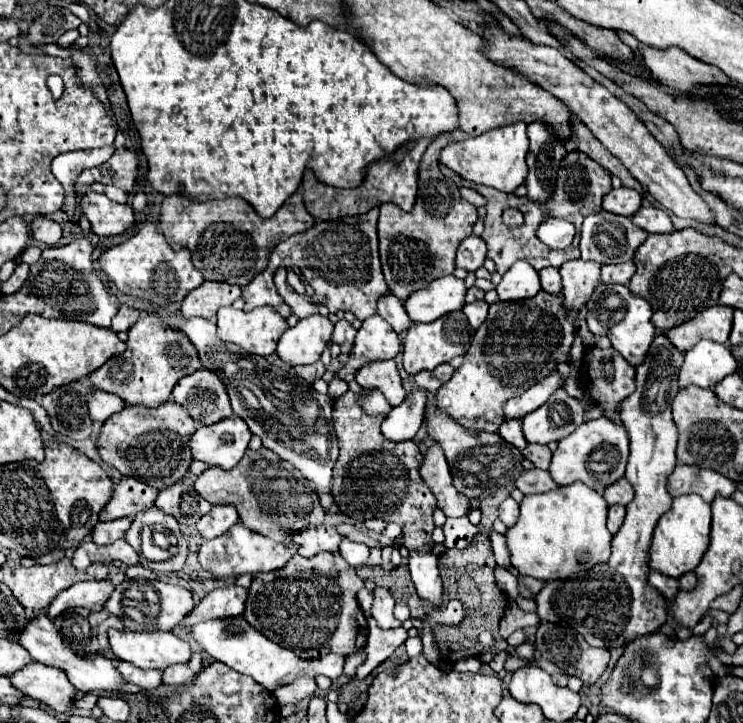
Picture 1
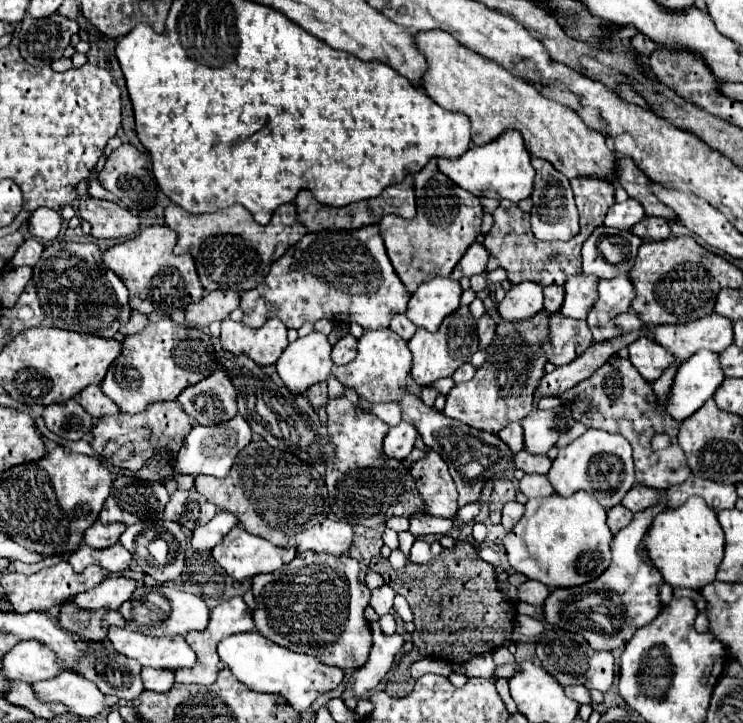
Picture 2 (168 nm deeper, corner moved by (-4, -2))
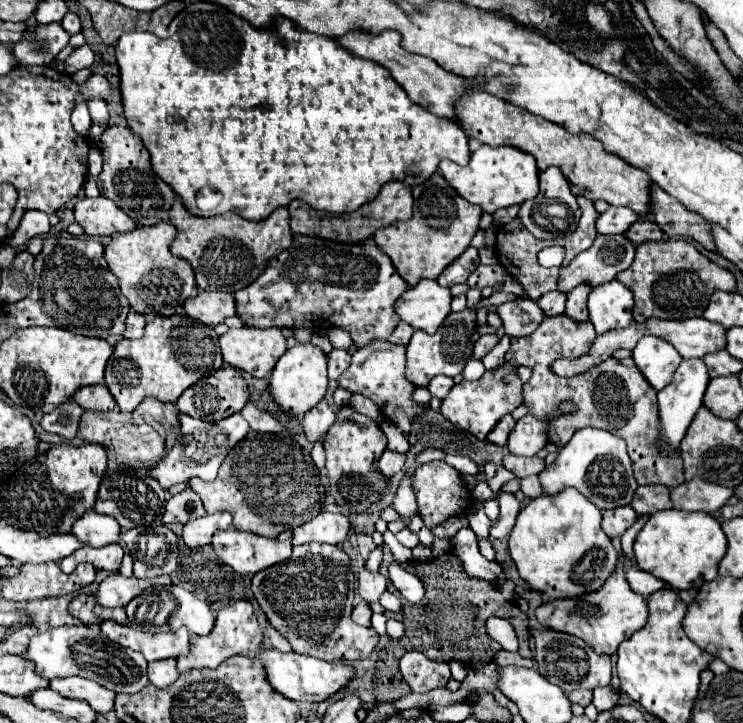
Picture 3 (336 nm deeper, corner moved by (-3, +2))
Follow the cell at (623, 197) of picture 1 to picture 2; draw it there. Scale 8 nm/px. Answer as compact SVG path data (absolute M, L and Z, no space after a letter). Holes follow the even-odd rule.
M625 200L621 204L613 204L605 216L603 226L617 228L617 230L631 230L633 224L641 222L645 218L645 212L637 200Z

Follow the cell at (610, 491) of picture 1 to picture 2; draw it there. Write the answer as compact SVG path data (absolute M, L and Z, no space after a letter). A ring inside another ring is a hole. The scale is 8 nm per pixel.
M635 486L627 492L627 496L623 498L623 506L629 508L631 512L641 512L647 508L653 508L655 504L659 504L659 492L655 488L647 488L647 486Z

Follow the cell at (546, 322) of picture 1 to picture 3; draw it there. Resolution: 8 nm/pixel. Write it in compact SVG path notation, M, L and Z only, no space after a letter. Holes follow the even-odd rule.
M504 362L496 370L486 370L480 380L474 382L462 380L460 384L454 384L454 388L442 400L442 408L440 408L442 416L452 424L456 424L458 428L484 440L488 432L500 422L502 416L512 414L522 404L522 380L516 370L518 366Z

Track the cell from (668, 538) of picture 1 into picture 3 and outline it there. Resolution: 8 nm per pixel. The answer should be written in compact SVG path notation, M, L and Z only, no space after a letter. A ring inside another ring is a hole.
M660 510L650 516L646 526L640 530L634 542L636 562L644 572L654 574L656 578L668 582L674 590L700 588L706 580L718 576L718 562L726 554L726 534L720 528L720 522L712 514L704 512L680 512L680 510Z

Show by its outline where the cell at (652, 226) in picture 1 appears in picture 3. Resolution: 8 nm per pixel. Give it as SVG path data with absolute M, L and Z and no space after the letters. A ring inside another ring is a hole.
M636 220L630 228L628 228L628 234L626 234L636 246L642 244L642 242L648 242L648 240L662 240L664 232L660 230L660 226L656 222L650 222L650 220Z

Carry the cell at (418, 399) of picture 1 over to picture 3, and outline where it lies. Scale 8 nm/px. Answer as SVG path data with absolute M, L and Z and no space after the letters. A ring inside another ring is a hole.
M386 448L384 454L378 460L378 468L380 468L380 472L384 472L384 476L390 478L390 476L394 476L396 472L402 470L404 462L406 462L406 454L400 454L400 452Z

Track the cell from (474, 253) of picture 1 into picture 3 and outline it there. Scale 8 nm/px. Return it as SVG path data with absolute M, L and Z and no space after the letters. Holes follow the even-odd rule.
M470 246L462 256L458 256L458 258L438 276L438 282L444 284L444 286L452 286L452 284L466 282L466 278L478 268L478 264L480 264L478 250Z

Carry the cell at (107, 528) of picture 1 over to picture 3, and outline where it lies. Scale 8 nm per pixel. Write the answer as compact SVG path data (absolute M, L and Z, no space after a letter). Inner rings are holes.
M94 510L86 512L80 520L76 520L76 528L72 528L72 534L88 546L108 546L114 542L120 542L122 528L112 520L112 516L98 514Z

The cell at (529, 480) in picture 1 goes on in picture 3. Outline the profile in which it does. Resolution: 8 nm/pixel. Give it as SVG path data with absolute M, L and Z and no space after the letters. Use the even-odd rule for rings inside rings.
M528 476L520 480L520 490L526 494L526 498L538 498L542 494L542 486L538 476Z

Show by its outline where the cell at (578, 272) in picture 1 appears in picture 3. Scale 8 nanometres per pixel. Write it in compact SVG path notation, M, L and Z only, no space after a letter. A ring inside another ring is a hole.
M578 284L574 290L568 292L568 302L566 302L566 314L572 320L588 320L588 308L586 308L586 298L588 298L590 286L588 284Z

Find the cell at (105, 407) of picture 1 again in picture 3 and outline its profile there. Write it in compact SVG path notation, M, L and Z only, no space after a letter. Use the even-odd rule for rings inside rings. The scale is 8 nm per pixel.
M102 384L94 386L84 386L74 394L74 400L84 408L84 410L114 410L116 400L112 398L110 390Z

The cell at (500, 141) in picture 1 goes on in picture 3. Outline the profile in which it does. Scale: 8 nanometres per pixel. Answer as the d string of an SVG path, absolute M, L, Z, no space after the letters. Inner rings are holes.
M480 146L476 152L472 152L468 166L458 166L450 160L442 160L438 170L460 196L468 198L468 202L476 202L484 212L490 214L504 206L522 204L538 192L538 166L534 156L520 152L514 146Z

